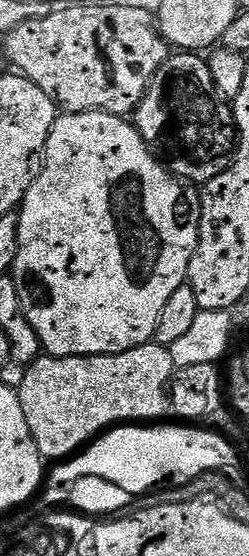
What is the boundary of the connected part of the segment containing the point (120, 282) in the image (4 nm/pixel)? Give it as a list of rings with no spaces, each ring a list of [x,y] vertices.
[[[68,112],[59,115],[58,120],[54,123],[52,134],[46,143],[46,155],[44,157],[44,167],[40,173],[40,182],[36,182],[26,194],[24,201],[24,209],[26,208],[26,220],[24,224],[24,236],[31,240],[34,245],[31,248],[23,247],[20,252],[20,268],[27,272],[36,283],[42,287],[42,292],[46,295],[46,300],[50,303],[50,309],[47,312],[29,313],[32,326],[38,331],[38,337],[41,338],[45,351],[52,356],[107,356],[108,354],[120,354],[132,350],[141,344],[151,343],[157,337],[158,323],[160,322],[160,314],[164,314],[164,306],[168,306],[168,298],[172,298],[172,294],[176,294],[176,290],[180,290],[180,286],[187,283],[190,274],[190,263],[194,257],[194,252],[198,248],[198,239],[200,238],[200,218],[202,217],[202,198],[197,187],[191,186],[189,183],[183,182],[175,173],[171,172],[169,167],[159,157],[151,152],[150,148],[144,142],[144,138],[138,133],[137,127],[129,119],[121,116],[114,116],[110,112]]]

